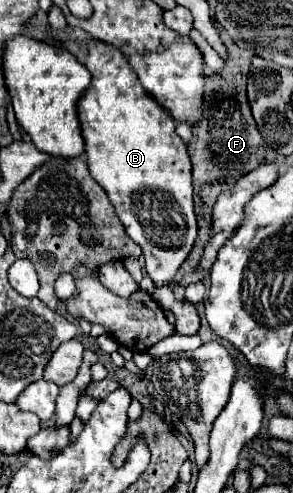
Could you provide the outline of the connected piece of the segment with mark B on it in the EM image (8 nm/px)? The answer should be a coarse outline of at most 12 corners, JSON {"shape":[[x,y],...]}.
{"shape":[[50,30],[92,74],[88,170],[154,286],[198,230],[176,122],[118,48]]}

